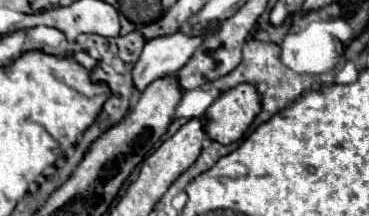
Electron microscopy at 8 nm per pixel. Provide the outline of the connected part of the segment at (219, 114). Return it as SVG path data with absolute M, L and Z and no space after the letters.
M242 83L234 89L224 91L204 113L208 119L206 133L224 145L238 141L254 117L260 113L262 101L256 85Z

